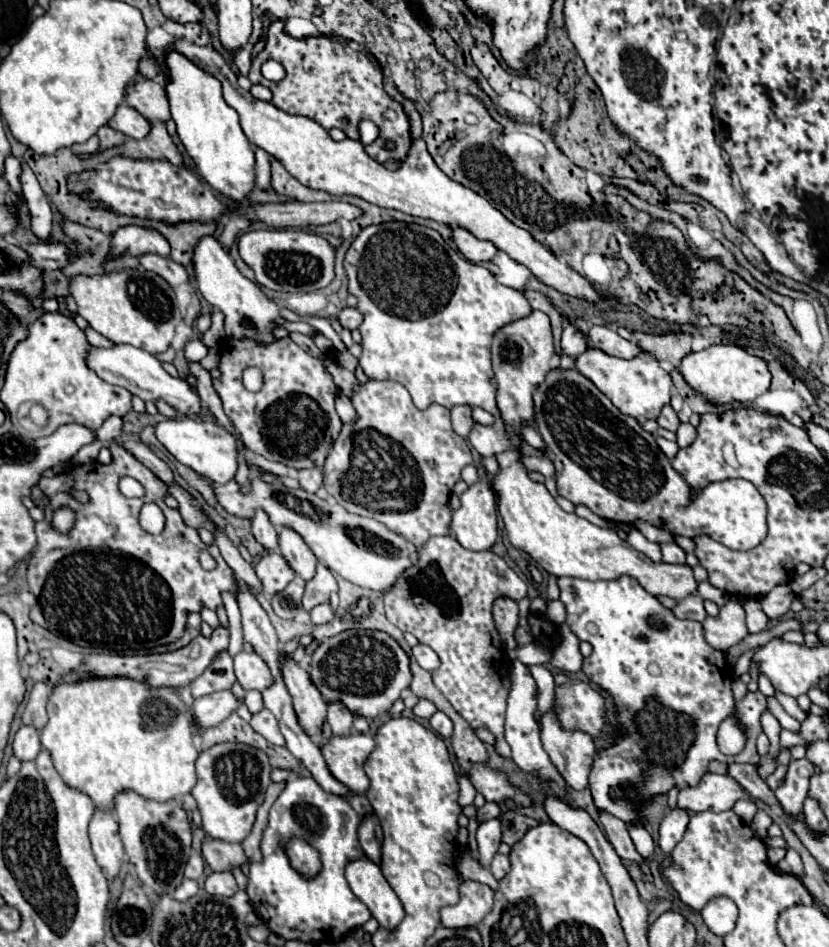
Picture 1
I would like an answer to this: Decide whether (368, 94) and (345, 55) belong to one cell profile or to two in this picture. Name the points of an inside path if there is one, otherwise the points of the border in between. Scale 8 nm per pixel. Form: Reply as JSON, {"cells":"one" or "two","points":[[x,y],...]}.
{"cells":"one","points":[[357,75]]}

